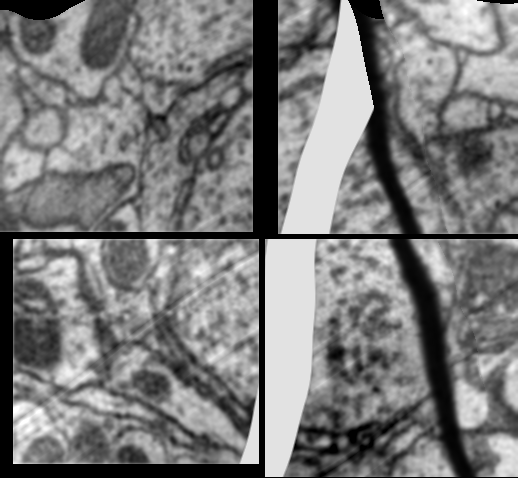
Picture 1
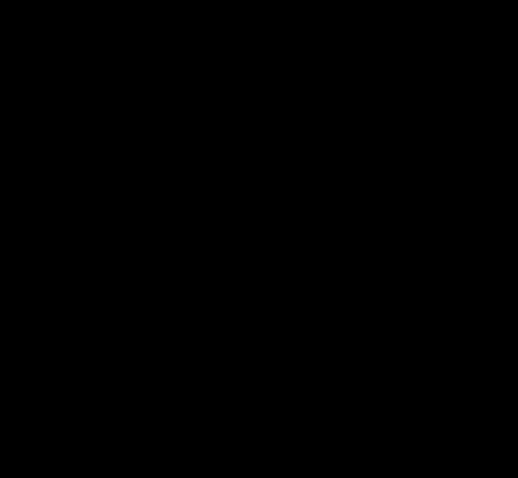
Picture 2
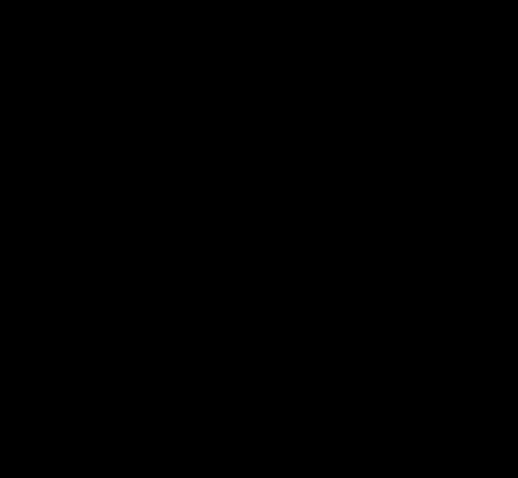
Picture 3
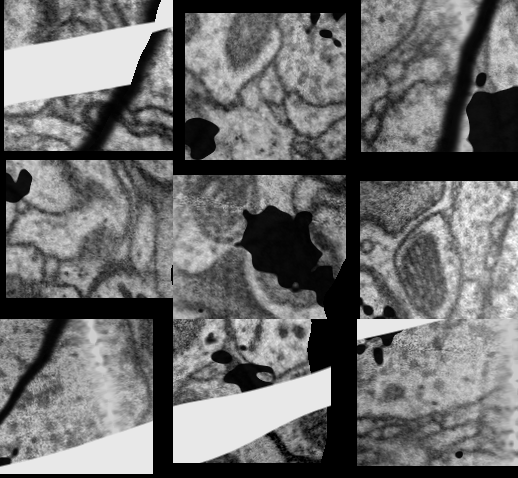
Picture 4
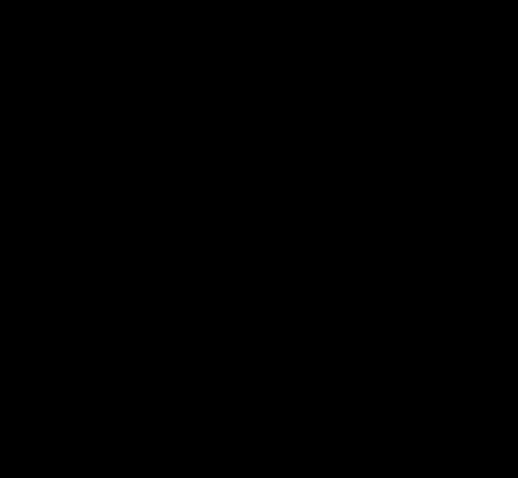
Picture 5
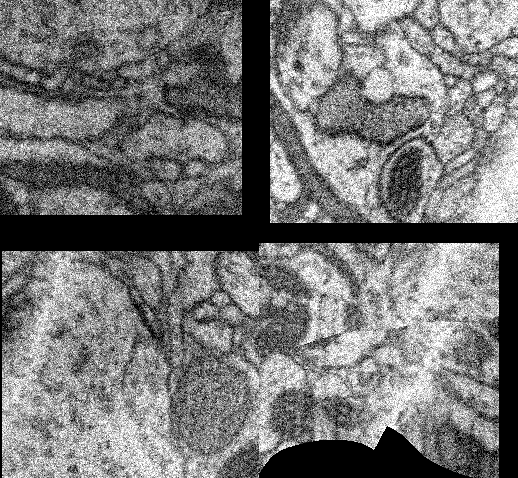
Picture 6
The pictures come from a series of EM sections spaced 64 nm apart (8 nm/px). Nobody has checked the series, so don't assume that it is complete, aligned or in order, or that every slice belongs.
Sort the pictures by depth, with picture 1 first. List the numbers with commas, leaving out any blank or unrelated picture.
1, 4, 6

